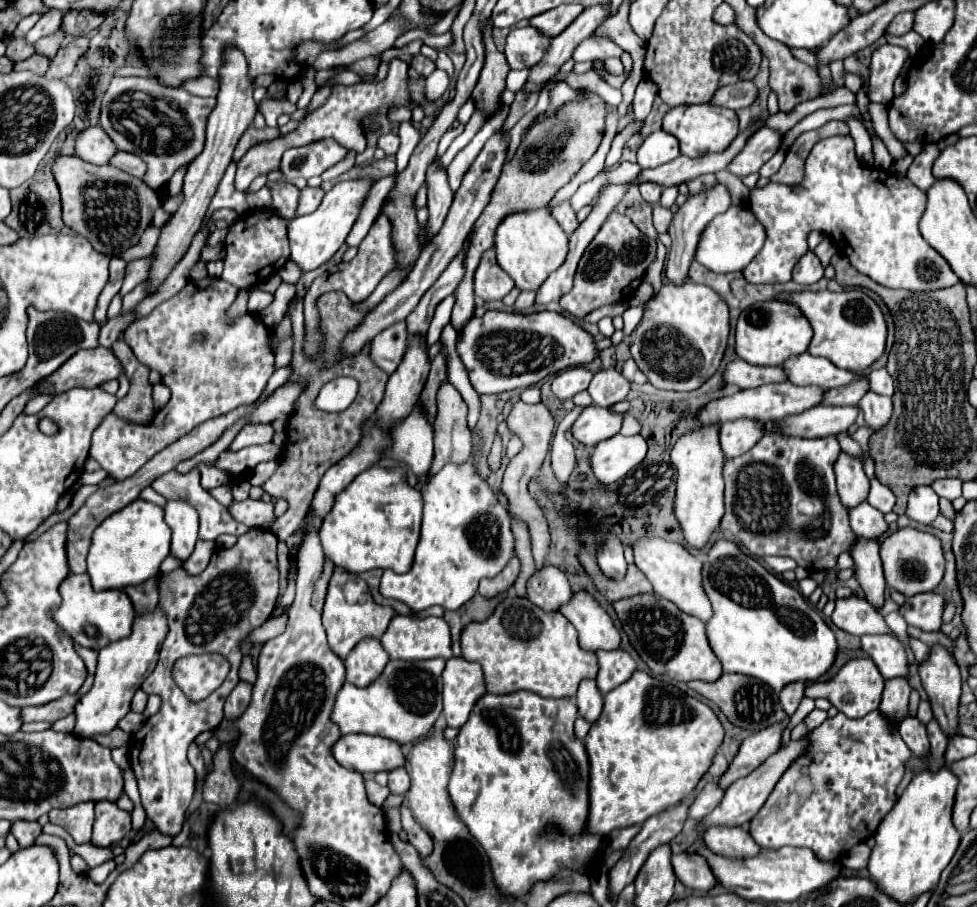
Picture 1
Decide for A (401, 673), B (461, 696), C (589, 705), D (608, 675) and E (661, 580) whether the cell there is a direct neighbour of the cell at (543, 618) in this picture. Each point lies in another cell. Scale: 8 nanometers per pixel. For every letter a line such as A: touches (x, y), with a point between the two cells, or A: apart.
A: apart
B: touches (481, 669)
C: touches (579, 684)
D: touches (598, 665)
E: apart

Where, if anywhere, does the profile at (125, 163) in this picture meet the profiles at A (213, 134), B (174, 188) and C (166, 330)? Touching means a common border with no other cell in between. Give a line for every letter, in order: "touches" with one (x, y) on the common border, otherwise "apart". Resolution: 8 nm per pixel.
A: apart
B: apart
C: apart

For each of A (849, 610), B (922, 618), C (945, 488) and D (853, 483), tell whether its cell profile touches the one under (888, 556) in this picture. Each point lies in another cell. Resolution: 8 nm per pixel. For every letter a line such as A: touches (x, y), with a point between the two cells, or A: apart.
A: apart
B: touches (922, 593)
C: apart
D: apart

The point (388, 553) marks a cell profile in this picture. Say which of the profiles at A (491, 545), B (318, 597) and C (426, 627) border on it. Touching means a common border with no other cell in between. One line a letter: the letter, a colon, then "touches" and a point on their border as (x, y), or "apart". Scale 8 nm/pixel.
A: touches (418, 538)
B: touches (331, 560)
C: apart

